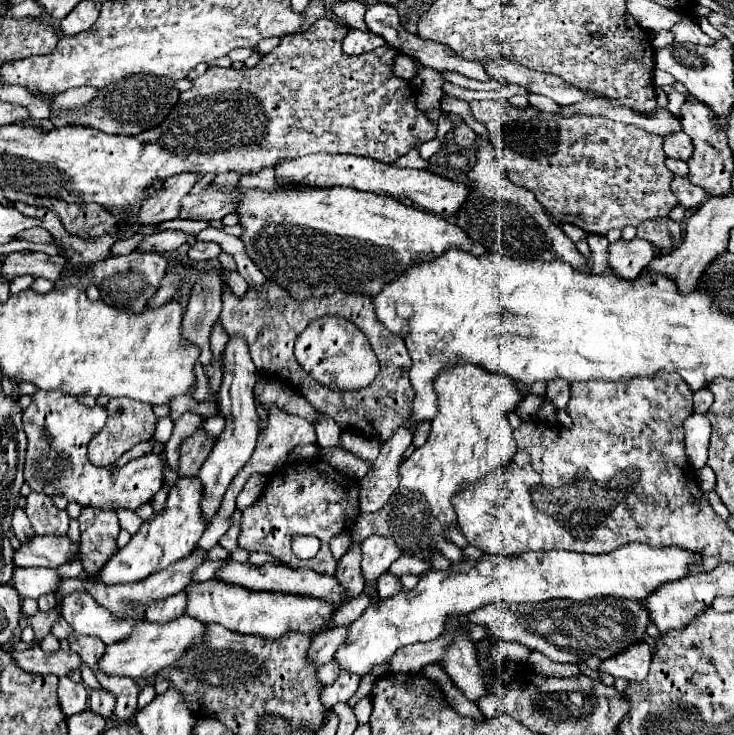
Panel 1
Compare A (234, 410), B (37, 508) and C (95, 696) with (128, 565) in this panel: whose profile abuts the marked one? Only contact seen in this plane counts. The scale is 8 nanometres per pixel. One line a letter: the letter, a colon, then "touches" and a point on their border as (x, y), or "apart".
A: touches (203, 498)
B: apart
C: apart

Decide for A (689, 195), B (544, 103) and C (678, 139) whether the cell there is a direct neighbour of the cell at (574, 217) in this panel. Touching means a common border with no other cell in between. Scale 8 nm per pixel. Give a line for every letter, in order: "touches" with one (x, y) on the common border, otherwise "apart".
A: touches (673, 192)
B: touches (543, 110)
C: touches (663, 148)

